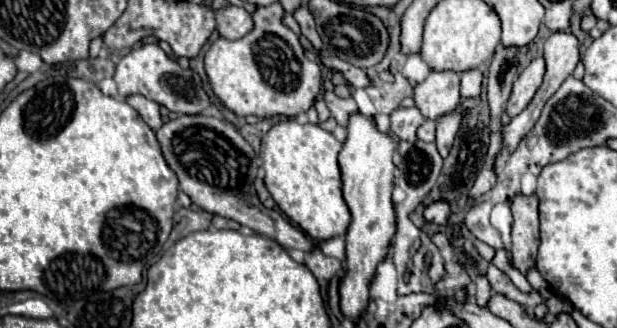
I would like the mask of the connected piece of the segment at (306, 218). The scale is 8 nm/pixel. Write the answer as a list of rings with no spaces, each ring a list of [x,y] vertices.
[[[283,120],[263,136],[261,160],[265,170],[265,186],[287,218],[313,240],[331,240],[347,232],[351,222],[349,208],[341,192],[341,170],[337,154],[341,142],[319,124],[299,124]]]

